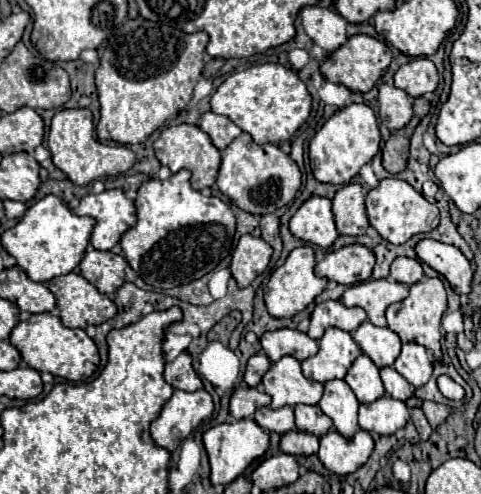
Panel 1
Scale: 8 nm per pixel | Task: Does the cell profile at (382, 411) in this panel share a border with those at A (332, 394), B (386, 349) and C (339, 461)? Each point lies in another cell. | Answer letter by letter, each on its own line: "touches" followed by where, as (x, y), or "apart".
A: touches (358, 417)
B: apart
C: touches (368, 432)

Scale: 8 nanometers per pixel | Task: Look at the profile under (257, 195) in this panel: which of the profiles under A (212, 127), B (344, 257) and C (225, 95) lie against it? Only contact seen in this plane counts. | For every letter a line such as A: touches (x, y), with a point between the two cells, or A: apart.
A: touches (232, 141)
B: apart
C: touches (259, 143)

